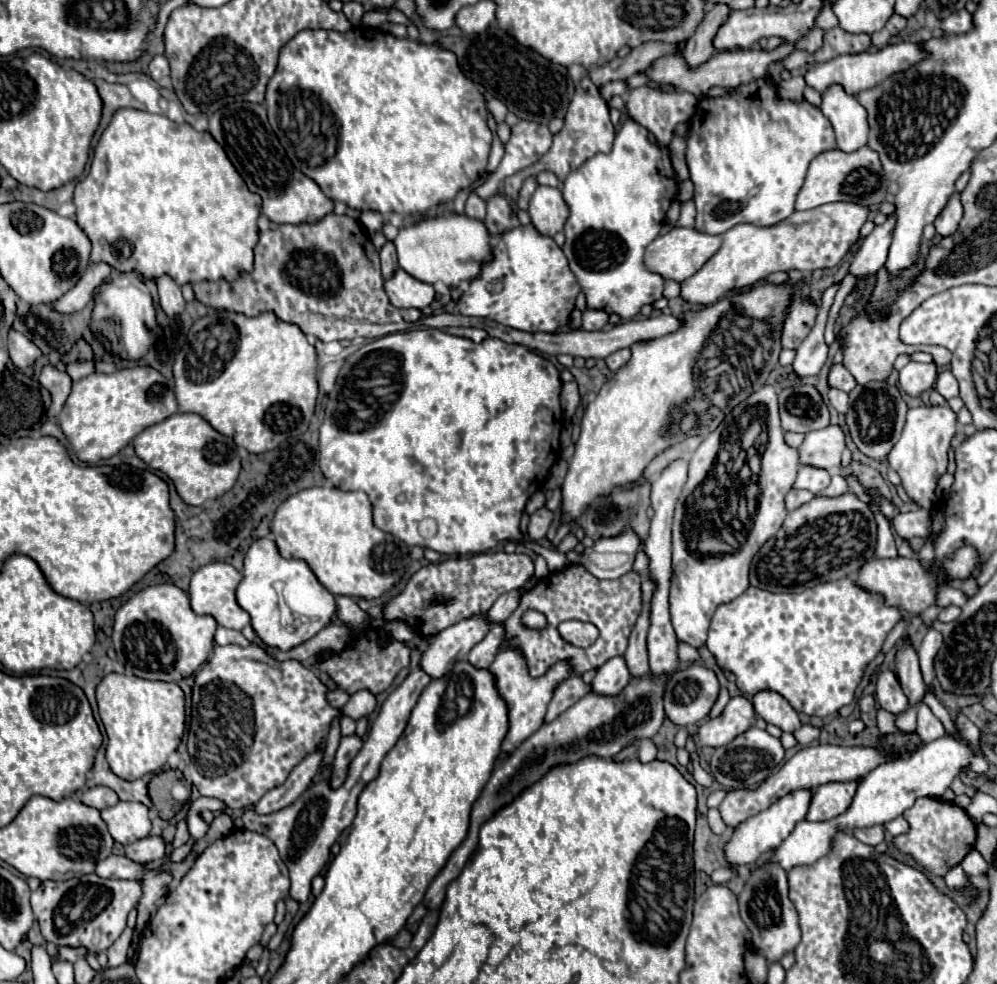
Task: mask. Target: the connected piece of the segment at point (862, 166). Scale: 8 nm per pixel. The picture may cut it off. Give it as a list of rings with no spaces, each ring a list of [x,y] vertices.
[[[865,145],[851,153],[845,153],[841,149],[829,149],[817,155],[813,163],[809,165],[805,183],[797,195],[795,209],[805,211],[805,209],[813,209],[813,207],[831,203],[831,201],[851,201],[863,207],[873,207],[885,201],[887,187],[889,187],[889,181],[883,173],[879,153],[873,151],[871,147]]]

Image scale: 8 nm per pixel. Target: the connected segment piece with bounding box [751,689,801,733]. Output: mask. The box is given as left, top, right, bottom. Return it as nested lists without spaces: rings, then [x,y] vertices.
[[[763,689],[763,691],[757,691],[751,697],[751,701],[755,705],[755,713],[761,715],[767,723],[777,725],[777,727],[781,727],[783,731],[789,731],[789,733],[793,733],[795,729],[801,727],[797,711],[779,693]]]

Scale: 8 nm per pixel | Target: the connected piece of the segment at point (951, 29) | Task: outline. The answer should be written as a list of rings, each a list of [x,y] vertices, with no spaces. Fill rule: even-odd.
[[[967,9],[957,11],[957,13],[953,13],[953,15],[949,15],[947,19],[941,21],[941,29],[943,29],[945,33],[949,33],[949,35],[951,35],[951,33],[953,33],[953,35],[967,33],[967,31],[973,29],[973,17],[971,17],[971,13],[969,13]]]

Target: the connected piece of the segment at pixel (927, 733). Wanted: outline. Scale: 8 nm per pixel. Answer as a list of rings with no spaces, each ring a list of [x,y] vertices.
[[[921,701],[917,705],[917,733],[923,743],[931,743],[931,739],[939,739],[943,735],[943,725],[941,721],[931,713],[931,709]]]

